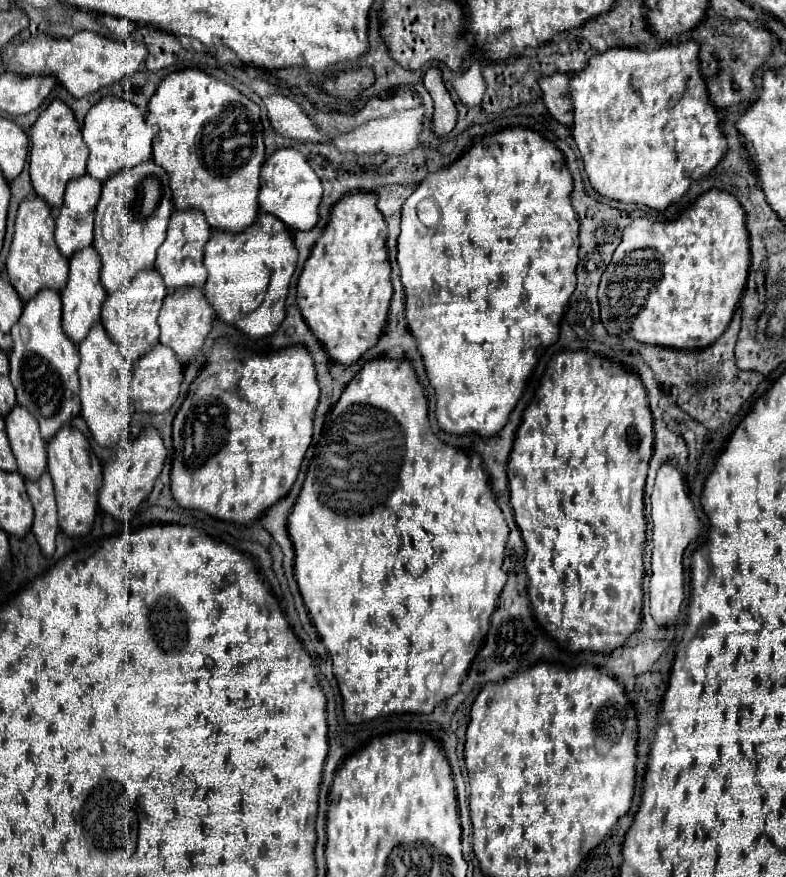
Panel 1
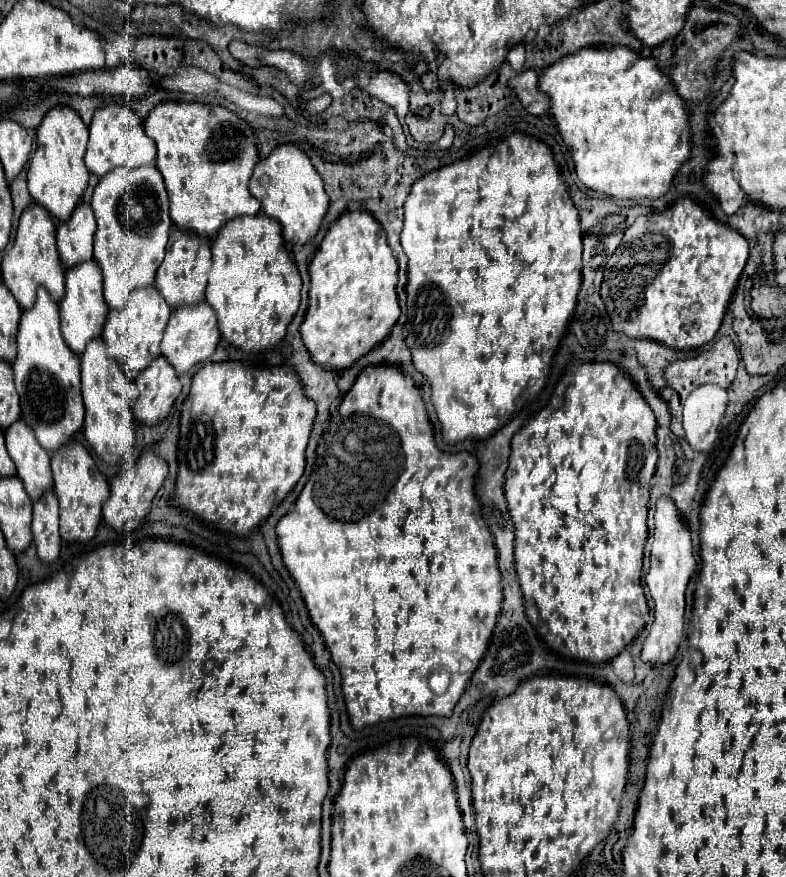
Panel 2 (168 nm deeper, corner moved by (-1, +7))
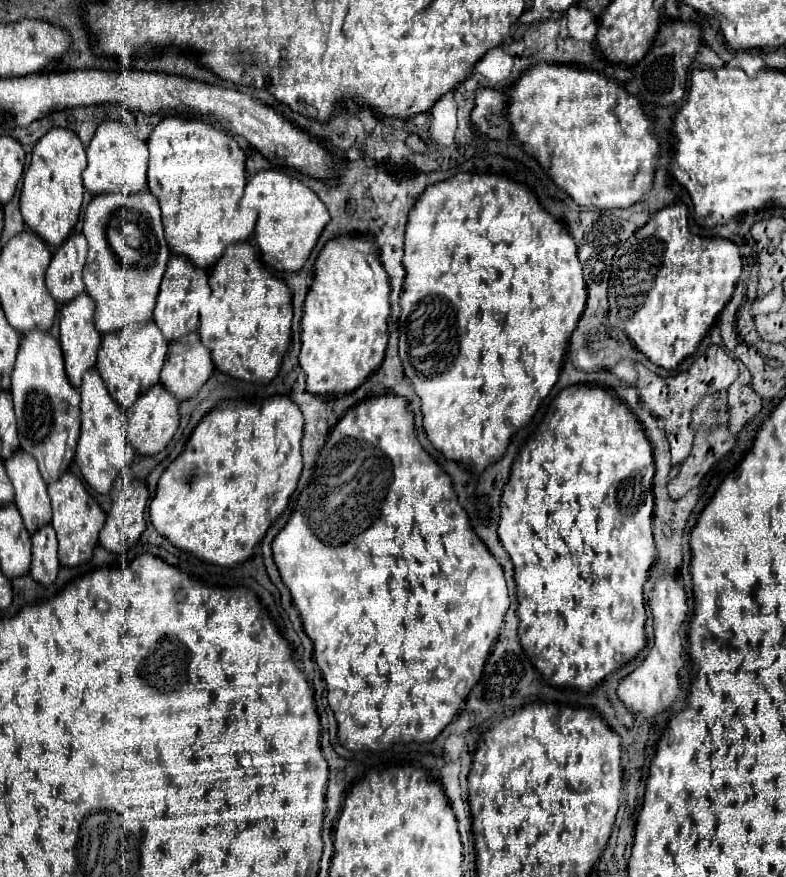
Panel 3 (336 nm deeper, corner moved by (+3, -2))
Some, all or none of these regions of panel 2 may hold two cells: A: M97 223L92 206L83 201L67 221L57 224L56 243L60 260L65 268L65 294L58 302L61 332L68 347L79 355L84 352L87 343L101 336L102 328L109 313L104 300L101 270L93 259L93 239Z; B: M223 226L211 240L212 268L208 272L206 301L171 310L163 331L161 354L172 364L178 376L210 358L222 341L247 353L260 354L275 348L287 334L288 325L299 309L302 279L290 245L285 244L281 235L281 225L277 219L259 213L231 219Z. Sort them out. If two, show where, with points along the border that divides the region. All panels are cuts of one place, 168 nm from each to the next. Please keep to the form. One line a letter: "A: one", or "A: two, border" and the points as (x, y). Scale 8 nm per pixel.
A: two, border (92, 258), (81, 260), (65, 270)
B: two, border (207, 301), (215, 314), (222, 340)

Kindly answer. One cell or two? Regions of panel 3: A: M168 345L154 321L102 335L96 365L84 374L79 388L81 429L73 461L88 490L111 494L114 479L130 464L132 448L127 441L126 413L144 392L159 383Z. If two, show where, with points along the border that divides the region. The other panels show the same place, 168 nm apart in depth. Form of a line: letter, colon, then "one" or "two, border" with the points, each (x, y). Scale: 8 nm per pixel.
A: two, border (95, 367), (105, 383), (107, 391), (126, 412)

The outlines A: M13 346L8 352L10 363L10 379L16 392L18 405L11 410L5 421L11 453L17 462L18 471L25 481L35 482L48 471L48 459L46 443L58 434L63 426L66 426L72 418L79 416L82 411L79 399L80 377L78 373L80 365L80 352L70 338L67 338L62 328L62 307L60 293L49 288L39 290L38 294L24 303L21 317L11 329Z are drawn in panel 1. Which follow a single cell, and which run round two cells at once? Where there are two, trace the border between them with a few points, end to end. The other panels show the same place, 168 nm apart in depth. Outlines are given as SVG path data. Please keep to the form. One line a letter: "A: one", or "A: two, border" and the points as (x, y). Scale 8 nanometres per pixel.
A: two, border (18, 405), (22, 406), (35, 420), (38, 424), (40, 436), (46, 442)

